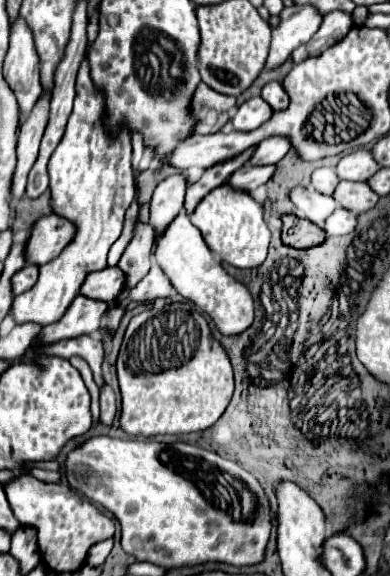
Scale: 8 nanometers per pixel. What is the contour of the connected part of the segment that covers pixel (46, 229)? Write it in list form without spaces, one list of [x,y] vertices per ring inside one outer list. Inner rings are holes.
[[[54,213],[38,219],[26,241],[26,263],[40,267],[52,261],[72,241],[74,233],[74,225]]]

